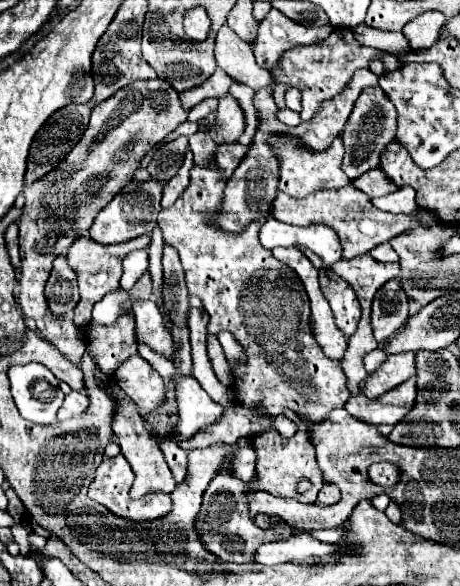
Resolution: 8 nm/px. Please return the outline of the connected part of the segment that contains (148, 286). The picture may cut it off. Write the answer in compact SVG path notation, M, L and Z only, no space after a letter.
M148 271L136 281L136 285L132 287L132 295L138 299L152 299L152 279Z

